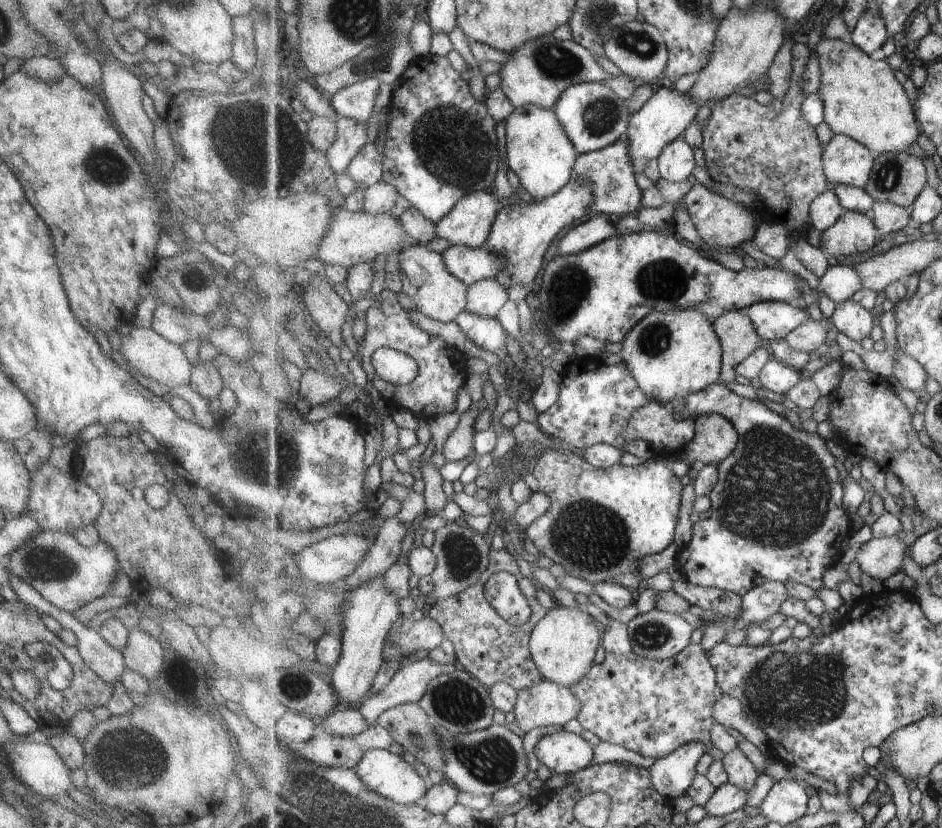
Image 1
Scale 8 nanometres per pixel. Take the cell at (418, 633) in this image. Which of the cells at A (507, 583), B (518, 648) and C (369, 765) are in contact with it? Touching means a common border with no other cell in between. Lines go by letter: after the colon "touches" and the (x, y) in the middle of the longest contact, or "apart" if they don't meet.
A: apart
B: touches (437, 623)
C: apart

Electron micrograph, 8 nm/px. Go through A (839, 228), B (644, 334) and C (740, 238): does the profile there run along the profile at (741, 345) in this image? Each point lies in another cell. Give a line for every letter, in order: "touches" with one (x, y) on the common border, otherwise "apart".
A: apart
B: touches (721, 349)
C: apart

